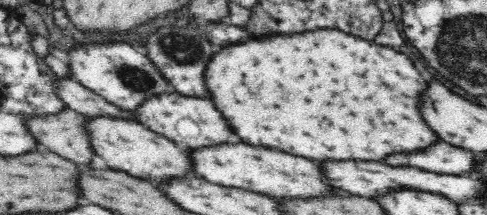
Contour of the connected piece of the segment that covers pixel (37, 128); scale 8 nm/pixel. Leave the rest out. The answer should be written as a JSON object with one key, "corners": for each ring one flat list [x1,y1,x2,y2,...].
{"corners":[[70,108,60,113,32,120,28,128,35,134,42,147,76,163,89,166,95,155,91,132,88,129,91,118]]}

